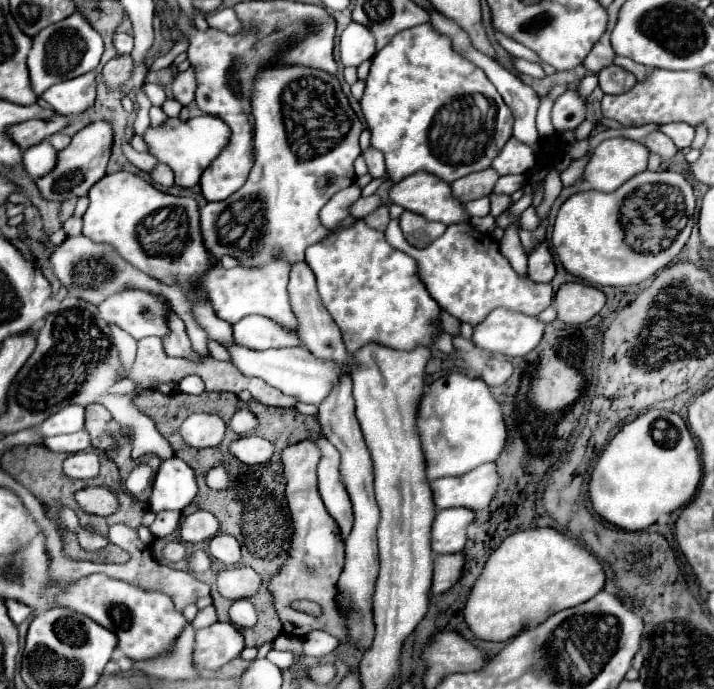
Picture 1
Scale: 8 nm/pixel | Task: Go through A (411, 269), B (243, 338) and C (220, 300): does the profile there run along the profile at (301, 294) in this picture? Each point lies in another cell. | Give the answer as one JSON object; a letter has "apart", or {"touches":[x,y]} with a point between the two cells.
{"A":{"touches":[326,308]},"B":{"touches":[299,339]},"C":{"touches":[289,300]}}

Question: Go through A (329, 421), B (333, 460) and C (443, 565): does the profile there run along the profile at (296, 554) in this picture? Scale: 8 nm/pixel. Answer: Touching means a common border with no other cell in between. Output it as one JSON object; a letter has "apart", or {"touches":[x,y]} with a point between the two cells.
{"A":{"touches":[341,573]},"B":{"touches":[320,494]},"C":"apart"}

